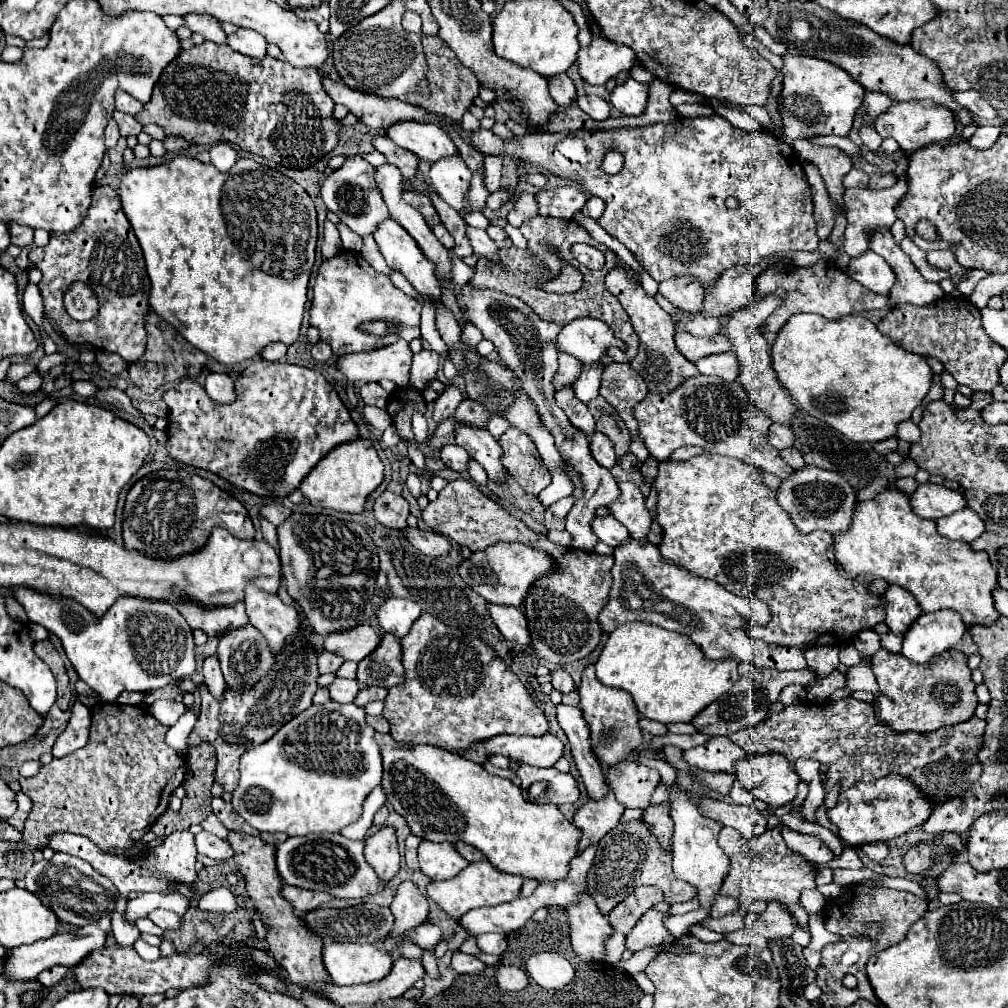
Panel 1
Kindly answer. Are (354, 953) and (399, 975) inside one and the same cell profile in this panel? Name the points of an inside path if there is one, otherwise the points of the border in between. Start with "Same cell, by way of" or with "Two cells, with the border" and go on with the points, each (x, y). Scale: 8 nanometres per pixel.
Two cells, with the border (331, 983), (338, 986), (355, 986), (378, 982), (378, 980), (382, 980), (382, 978), (386, 978), (390, 974), (394, 960)

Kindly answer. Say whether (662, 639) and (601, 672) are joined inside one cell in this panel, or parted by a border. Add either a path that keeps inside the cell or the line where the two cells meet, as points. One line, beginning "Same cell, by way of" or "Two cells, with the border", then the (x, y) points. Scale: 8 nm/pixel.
Same cell, by way of (633, 659)

